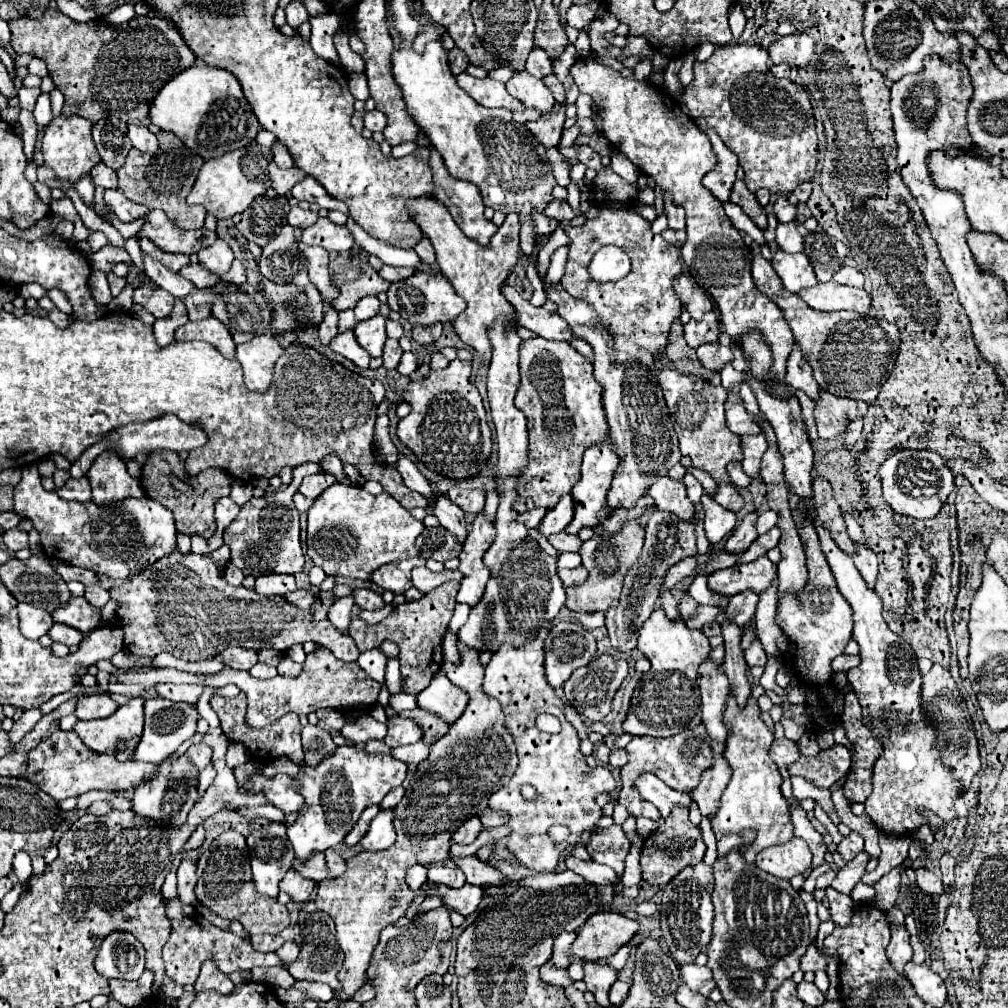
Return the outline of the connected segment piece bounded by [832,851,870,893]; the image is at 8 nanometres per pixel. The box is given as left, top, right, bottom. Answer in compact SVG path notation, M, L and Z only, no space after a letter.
M866 851L858 853L852 861L848 861L848 865L846 865L844 869L838 871L836 879L832 881L832 887L834 887L838 893L850 893L850 891L854 889L854 885L862 879L868 859L870 859L870 857L868 857Z

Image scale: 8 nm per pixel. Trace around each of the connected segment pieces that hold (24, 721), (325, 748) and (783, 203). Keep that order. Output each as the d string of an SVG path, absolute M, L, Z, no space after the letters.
M30 709L30 711L24 711L22 713L22 717L14 723L14 727L10 729L10 741L12 743L18 743L18 741L22 741L22 737L26 735L26 733L30 733L32 731L32 727L40 721L40 717L42 717L42 711L40 709Z
M306 725L302 729L302 747L304 747L304 755L306 755L304 761L310 767L322 763L322 759L326 759L328 755L334 755L334 751L336 751L332 735L318 725Z
M778 197L772 207L772 213L778 217L780 223L788 223L796 219L796 205L788 197Z

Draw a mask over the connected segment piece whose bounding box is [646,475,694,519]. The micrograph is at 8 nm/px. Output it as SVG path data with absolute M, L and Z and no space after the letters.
M664 475L656 483L652 483L646 493L656 501L658 509L676 513L680 519L690 519L694 515L694 505L688 501L682 481Z

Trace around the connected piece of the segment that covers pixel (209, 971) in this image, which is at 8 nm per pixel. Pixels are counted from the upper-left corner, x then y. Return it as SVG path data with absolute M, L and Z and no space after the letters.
M206 961L200 969L200 975L194 983L196 991L218 991L222 995L230 995L230 991L234 991L234 983L214 965L214 961Z

